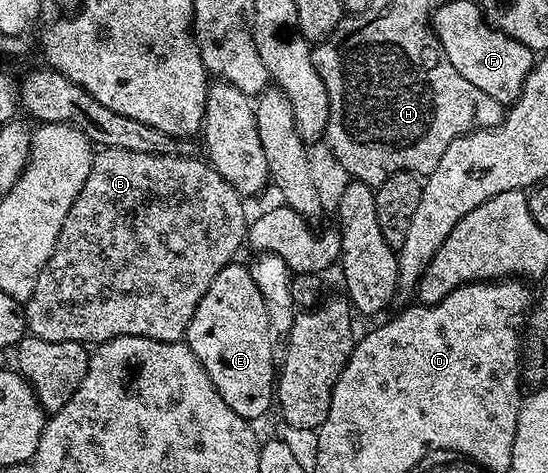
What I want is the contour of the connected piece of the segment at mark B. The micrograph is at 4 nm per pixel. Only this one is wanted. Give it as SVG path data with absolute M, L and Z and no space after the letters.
M102 148L95 153L94 163L90 166L88 180L84 180L84 188L80 188L80 196L72 204L68 216L64 220L64 228L60 228L60 236L56 240L56 248L44 264L40 276L36 280L36 288L32 296L24 304L26 311L26 329L33 337L53 342L80 342L83 344L101 344L120 336L144 336L161 342L180 342L186 337L186 329L208 288L212 288L212 280L220 276L220 272L229 262L239 257L238 249L246 242L248 217L242 207L243 195L236 193L227 182L214 171L209 161L201 157L182 158L179 154L149 154L148 152L128 152L124 148Z

